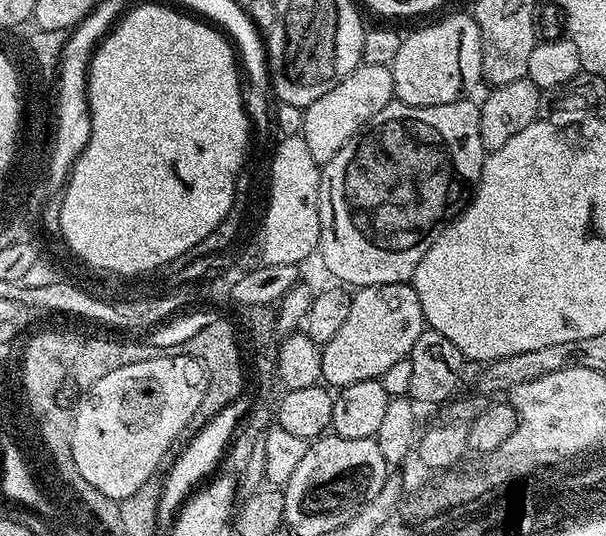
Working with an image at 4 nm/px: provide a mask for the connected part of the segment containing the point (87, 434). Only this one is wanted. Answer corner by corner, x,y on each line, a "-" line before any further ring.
186,355
142,360
126,364
122,368
114,368
114,372
106,372
106,376
102,376
102,380
91,386
76,403
73,416
73,456
78,472
82,472
82,480
86,480
86,484
90,484
108,499
133,496
158,468
158,462
178,432
189,423
190,416
198,412
207,387
208,374
204,365
196,358

